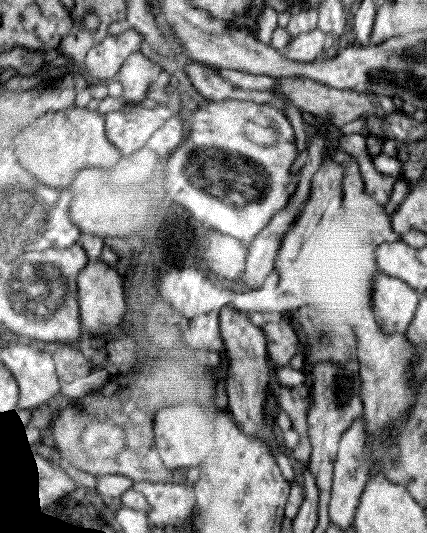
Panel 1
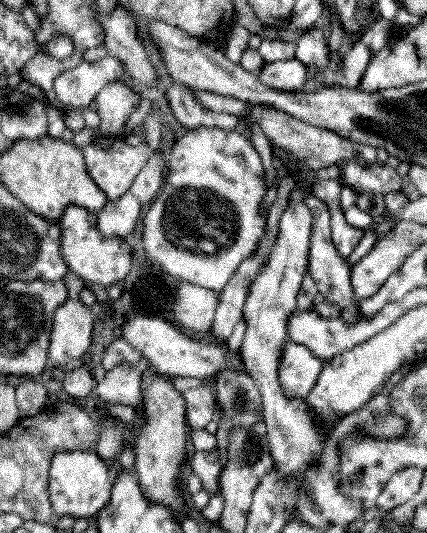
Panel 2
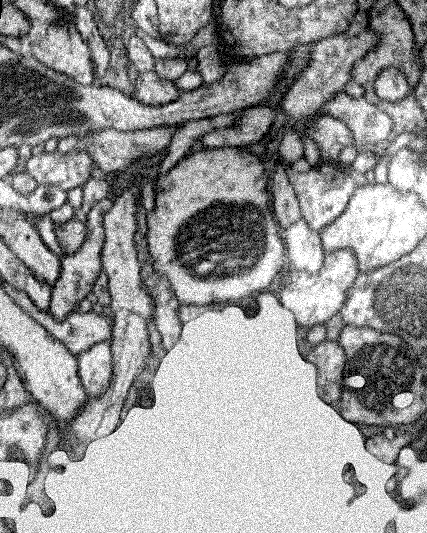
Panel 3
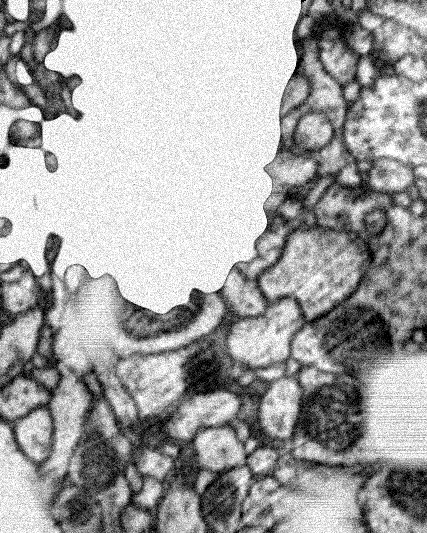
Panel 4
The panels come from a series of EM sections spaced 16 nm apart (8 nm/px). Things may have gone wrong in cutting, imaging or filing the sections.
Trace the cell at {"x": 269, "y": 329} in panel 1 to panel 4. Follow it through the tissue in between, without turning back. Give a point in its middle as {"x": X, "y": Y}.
{"x": 151, "y": 464}

